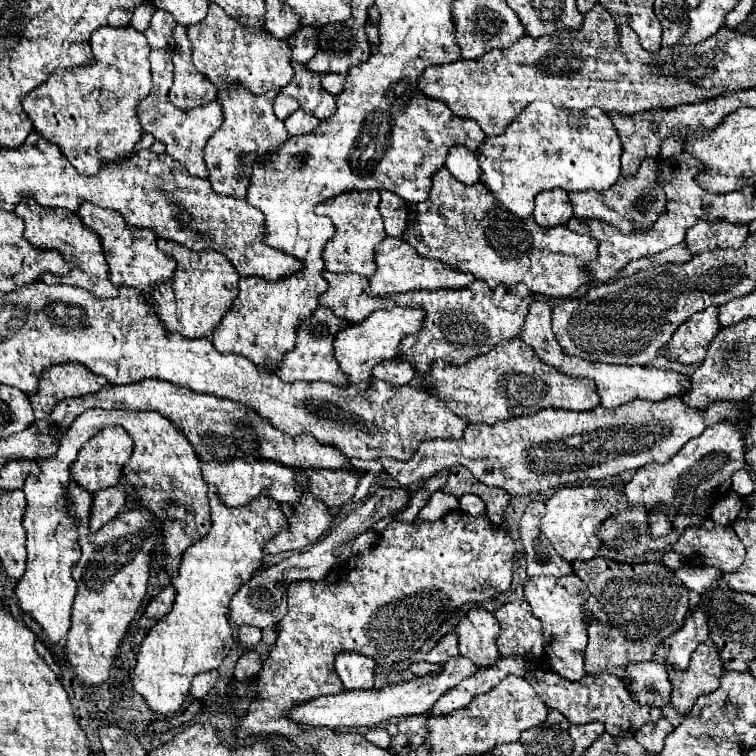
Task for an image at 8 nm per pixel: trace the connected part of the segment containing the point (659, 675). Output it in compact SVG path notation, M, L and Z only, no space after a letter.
M641 662L627 666L627 690L637 696L639 704L663 708L669 704L671 684L667 670L659 662Z

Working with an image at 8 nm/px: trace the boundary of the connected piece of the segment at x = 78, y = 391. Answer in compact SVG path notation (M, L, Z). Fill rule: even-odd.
M59 364L59 368L47 368L39 380L39 392L29 396L35 410L51 412L57 402L65 398L77 398L95 394L101 388L109 386L103 376L87 372L81 364Z

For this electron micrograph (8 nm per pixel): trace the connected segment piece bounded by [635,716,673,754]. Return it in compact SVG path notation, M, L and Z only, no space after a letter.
M661 716L659 722L649 722L649 724L641 726L641 728L635 732L635 740L637 740L641 746L645 746L649 752L655 752L655 754L657 754L657 752L663 748L665 736L667 736L671 730L673 730L671 722L669 722L665 716Z

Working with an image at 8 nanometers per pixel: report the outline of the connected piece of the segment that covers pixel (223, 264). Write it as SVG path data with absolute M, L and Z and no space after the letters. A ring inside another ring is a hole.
M159 238L157 242L161 252L177 260L177 270L175 270L175 280L159 288L159 296L155 296L155 304L159 304L159 308L155 310L155 314L161 318L161 322L167 328L171 328L171 332L179 332L187 338L195 338L197 334L207 334L211 338L211 332L217 328L227 308L231 308L239 292L237 290L239 274L235 266L223 254L211 248L193 252L173 240Z

